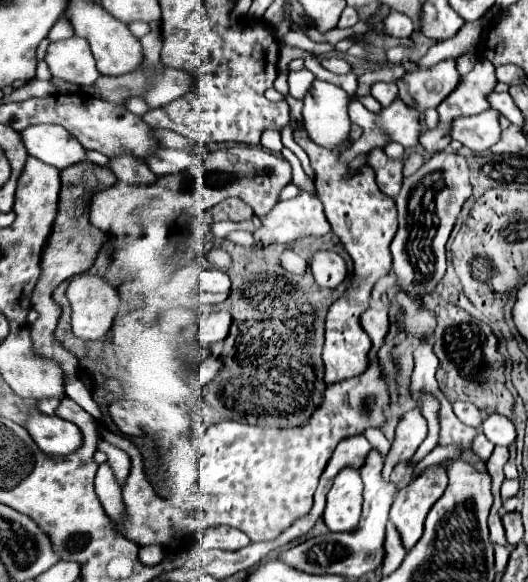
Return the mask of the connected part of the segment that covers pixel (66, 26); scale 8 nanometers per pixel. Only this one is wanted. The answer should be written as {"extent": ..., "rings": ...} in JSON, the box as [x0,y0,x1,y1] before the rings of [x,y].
{"extent":[48,17,74,41],"rings":[[[60,17],[60,19],[56,21],[56,25],[50,29],[48,39],[50,39],[50,41],[58,41],[58,39],[68,39],[68,37],[72,37],[72,35],[74,35],[74,31],[70,29],[70,21],[66,21],[64,17]]]}

